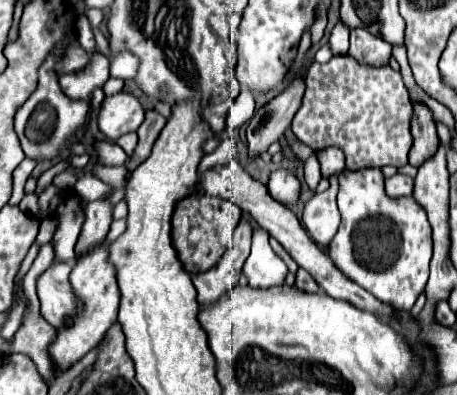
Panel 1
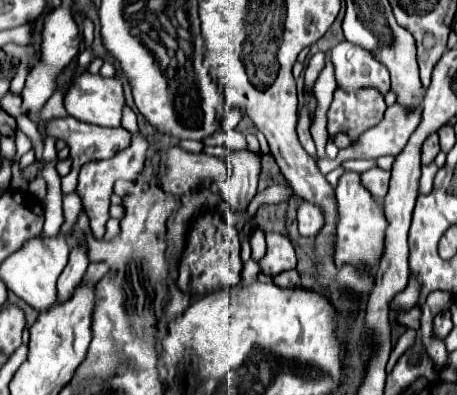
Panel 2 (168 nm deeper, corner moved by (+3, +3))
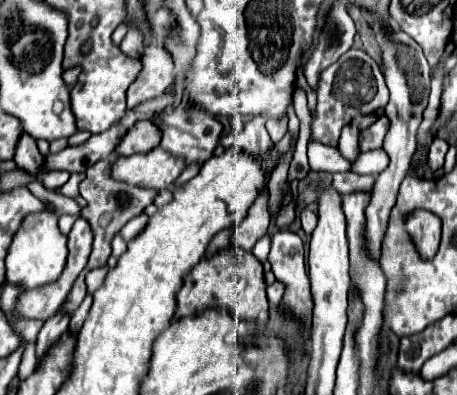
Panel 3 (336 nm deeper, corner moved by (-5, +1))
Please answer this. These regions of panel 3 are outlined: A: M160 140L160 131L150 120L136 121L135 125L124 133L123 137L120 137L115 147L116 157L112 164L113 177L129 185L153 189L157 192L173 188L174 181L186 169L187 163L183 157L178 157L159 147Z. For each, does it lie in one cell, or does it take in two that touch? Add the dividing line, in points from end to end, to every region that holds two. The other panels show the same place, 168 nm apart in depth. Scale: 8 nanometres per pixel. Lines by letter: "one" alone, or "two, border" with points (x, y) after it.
A: two, border (158, 146), (150, 148), (145, 152), (137, 152), (125, 156), (116, 155)

